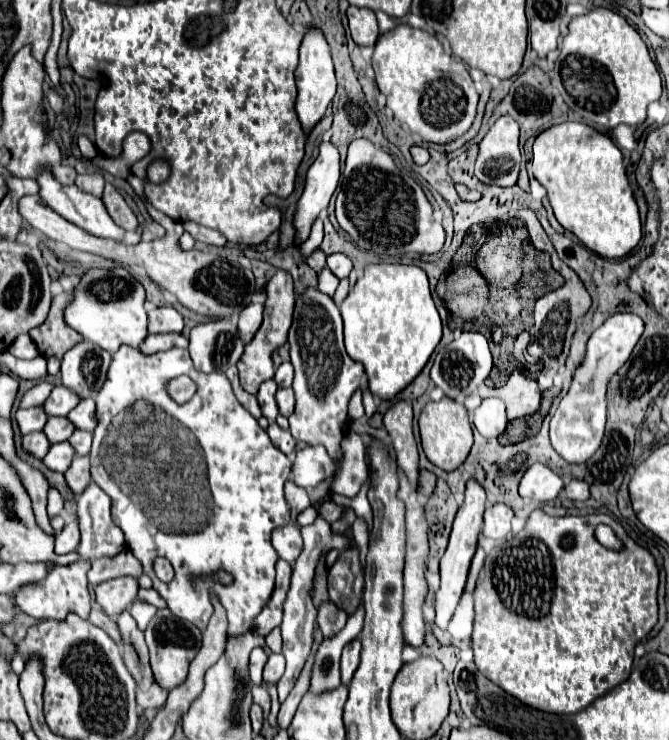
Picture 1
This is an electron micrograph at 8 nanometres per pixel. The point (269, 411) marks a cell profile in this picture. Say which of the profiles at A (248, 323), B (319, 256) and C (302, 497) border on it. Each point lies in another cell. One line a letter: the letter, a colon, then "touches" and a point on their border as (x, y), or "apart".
A: apart
B: apart
C: apart

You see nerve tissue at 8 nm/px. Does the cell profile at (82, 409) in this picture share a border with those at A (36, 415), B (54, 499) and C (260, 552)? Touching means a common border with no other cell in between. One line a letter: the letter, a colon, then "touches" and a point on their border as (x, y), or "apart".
A: apart
B: apart
C: touches (95, 415)

